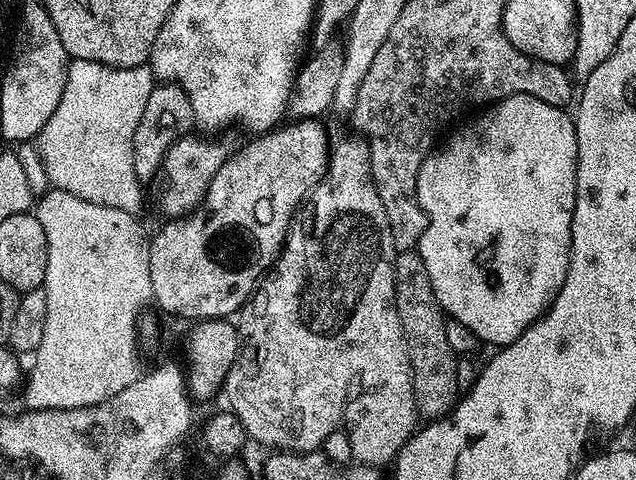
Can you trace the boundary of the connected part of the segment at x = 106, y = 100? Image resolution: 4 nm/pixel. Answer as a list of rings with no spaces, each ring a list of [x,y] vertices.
[[[71,59],[61,101],[57,101],[53,117],[45,121],[45,129],[37,137],[39,159],[51,182],[48,184],[56,191],[73,193],[73,197],[142,216],[145,187],[135,172],[133,133],[137,133],[145,101],[156,86],[157,80],[147,65],[107,67]]]

